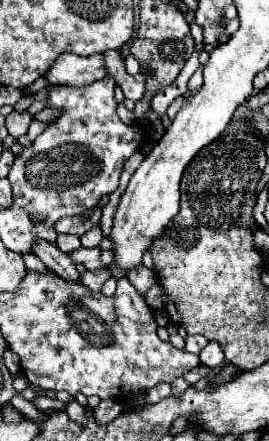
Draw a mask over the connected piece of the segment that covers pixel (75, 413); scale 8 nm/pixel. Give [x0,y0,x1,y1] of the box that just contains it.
[65,400,87,424]

